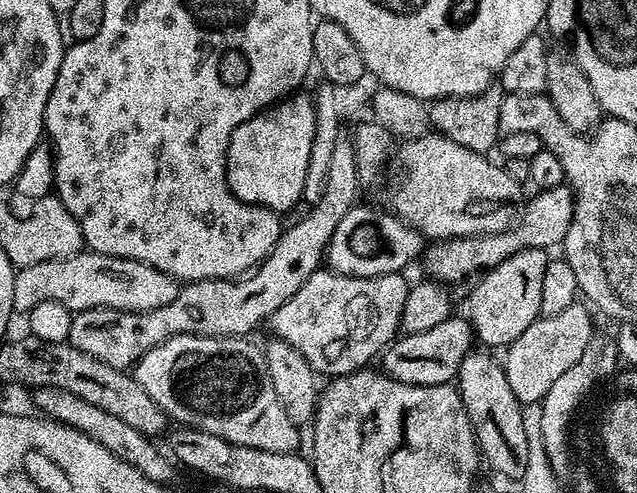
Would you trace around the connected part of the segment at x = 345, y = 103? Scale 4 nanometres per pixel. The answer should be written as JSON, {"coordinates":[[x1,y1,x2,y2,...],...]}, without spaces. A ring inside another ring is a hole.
{"coordinates":[[373,77,358,79,353,85,337,85,327,80,322,80,314,92,315,101,315,129,313,149,310,151,309,169,306,173,306,185,303,190,304,200,308,204,314,203,323,196,324,185,327,183,330,156,336,141,341,137,341,121,351,119,355,123,371,123,375,120,372,109,372,99,376,95,379,83]]}

